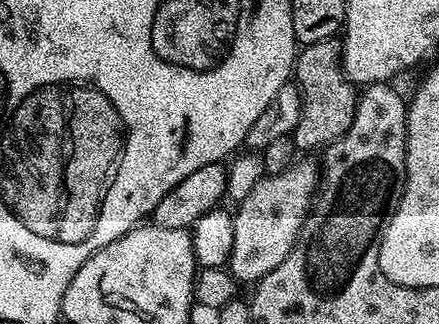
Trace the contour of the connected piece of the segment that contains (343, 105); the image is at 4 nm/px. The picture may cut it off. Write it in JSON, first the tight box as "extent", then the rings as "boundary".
{"extent":[293,37,357,151],"boundary":[[[338,37],[317,40],[298,51],[293,82],[299,88],[303,107],[301,120],[297,120],[297,128],[293,135],[296,151],[315,149],[318,151],[320,148],[326,148],[346,132],[349,124],[353,124],[357,86],[343,74],[342,53],[343,44]]]}

